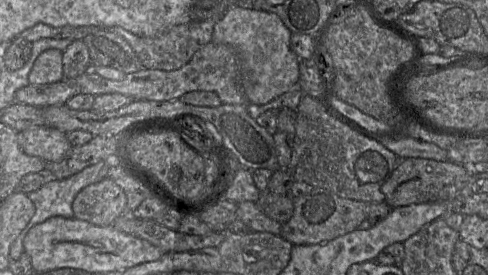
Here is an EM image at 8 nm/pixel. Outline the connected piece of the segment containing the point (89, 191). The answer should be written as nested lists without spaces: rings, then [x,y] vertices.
[[[108,176],[84,187],[72,205],[74,218],[97,226],[112,223],[127,210],[127,197],[123,189]]]

